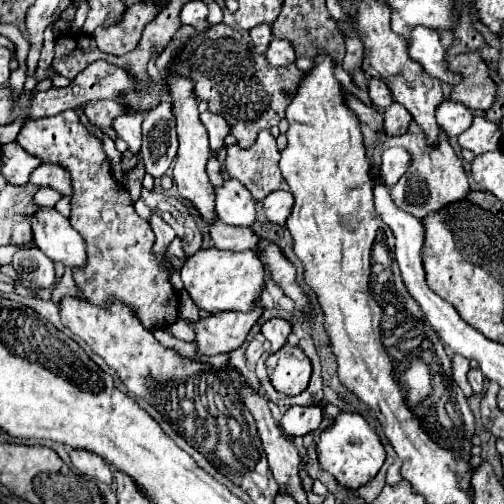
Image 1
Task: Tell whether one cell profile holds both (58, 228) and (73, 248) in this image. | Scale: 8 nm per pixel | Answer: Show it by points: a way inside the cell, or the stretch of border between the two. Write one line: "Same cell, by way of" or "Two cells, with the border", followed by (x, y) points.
Same cell, by way of (69, 238)

